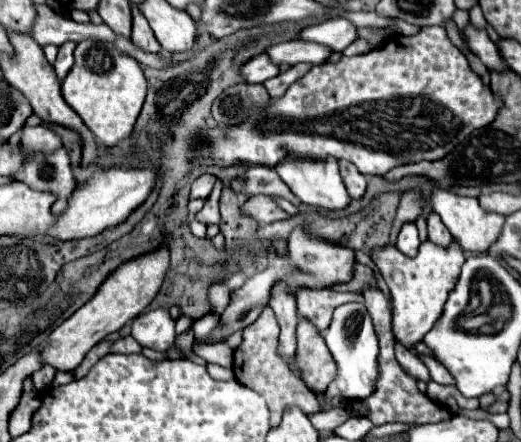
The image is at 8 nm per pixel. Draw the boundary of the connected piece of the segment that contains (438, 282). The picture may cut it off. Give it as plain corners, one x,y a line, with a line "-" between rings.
429,240
421,244
419,254
415,258
405,258
396,246
383,246
371,254
375,266
381,270
393,302
393,334
399,344
405,348
413,348
423,336
435,328
443,314
443,306
449,298
449,292
455,288
461,264
465,262
461,246
453,242
449,250
441,250
441,246
433,246

